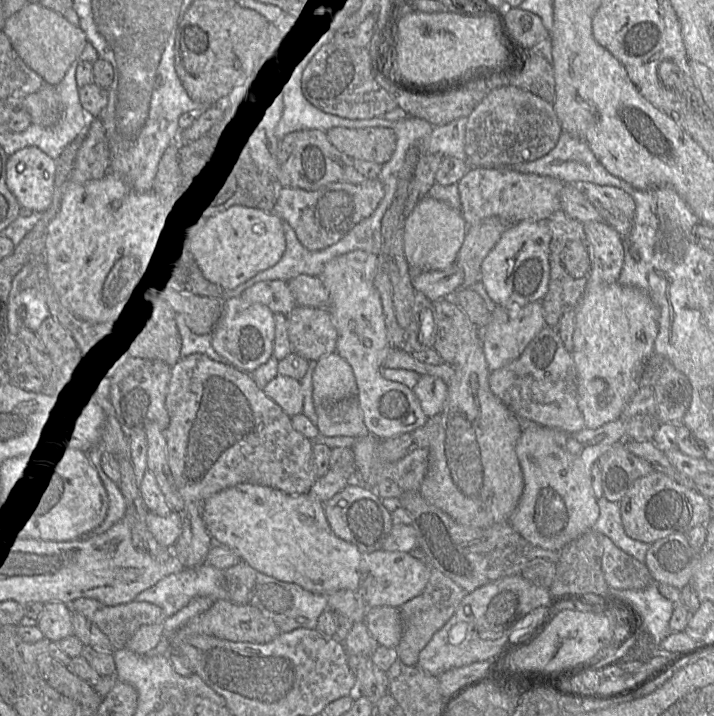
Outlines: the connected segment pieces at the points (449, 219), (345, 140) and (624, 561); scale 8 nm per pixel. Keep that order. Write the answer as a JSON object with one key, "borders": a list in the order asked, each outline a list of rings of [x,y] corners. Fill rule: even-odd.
{"borders":[[[[426,195],[404,220],[404,254],[409,266],[421,271],[449,268],[455,264],[467,230],[468,225],[459,209]]],[[[333,127],[326,131],[329,142],[340,152],[352,159],[373,162],[379,165],[387,163],[396,149],[396,134],[387,127],[346,128]]],[[[598,533],[602,548],[602,572],[614,589],[642,590],[655,582],[646,565],[617,547],[607,536]]]]}

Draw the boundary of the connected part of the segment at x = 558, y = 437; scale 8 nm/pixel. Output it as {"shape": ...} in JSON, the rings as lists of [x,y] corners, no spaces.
{"shape":[[[619,418],[596,429],[584,428],[573,433],[538,424],[521,428],[516,456],[524,489],[509,519],[513,529],[532,545],[552,551],[560,551],[585,532],[594,530],[599,508],[591,488],[591,468],[611,445],[625,438]]]}

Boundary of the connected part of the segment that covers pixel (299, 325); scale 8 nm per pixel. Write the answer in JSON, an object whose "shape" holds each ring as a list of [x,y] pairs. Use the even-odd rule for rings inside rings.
{"shape":[[[295,306],[284,315],[292,353],[307,361],[318,361],[336,351],[338,334],[328,309]]]}

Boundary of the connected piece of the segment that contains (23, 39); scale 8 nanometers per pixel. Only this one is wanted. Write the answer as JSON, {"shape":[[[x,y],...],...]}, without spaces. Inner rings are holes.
{"shape":[[[32,2],[6,19],[1,32],[9,38],[24,63],[41,76],[45,84],[54,87],[63,80],[71,64],[79,58],[88,43],[80,27],[71,24],[63,15]]]}

